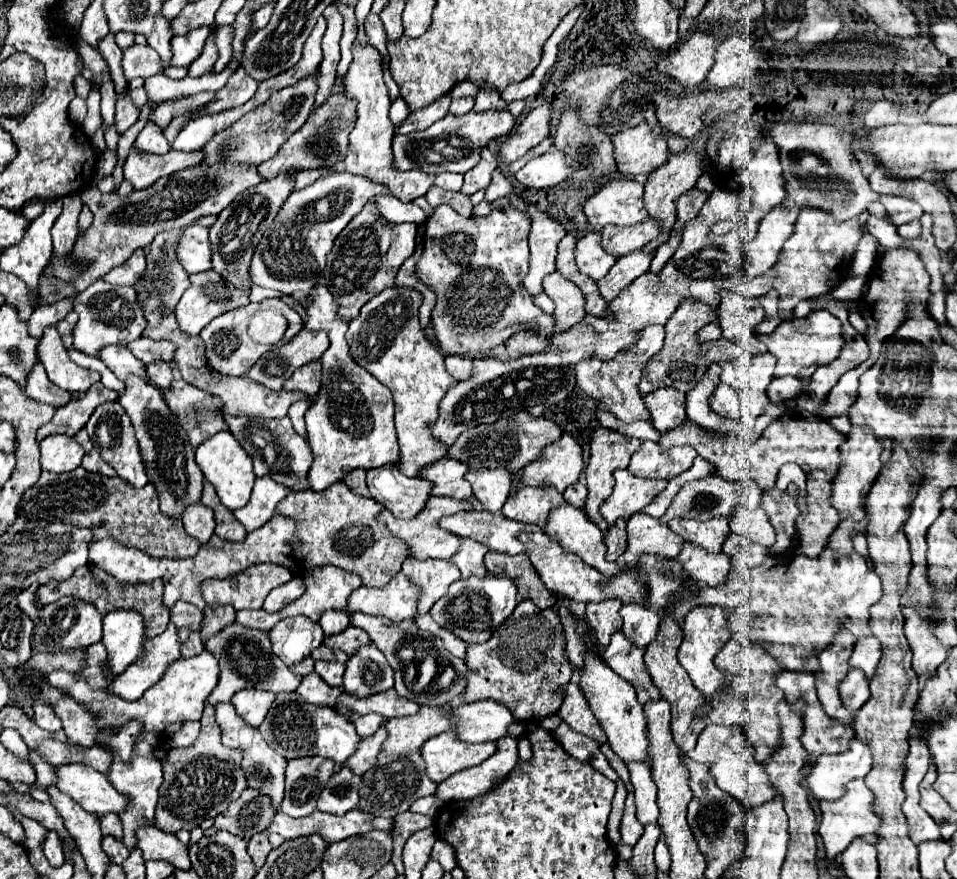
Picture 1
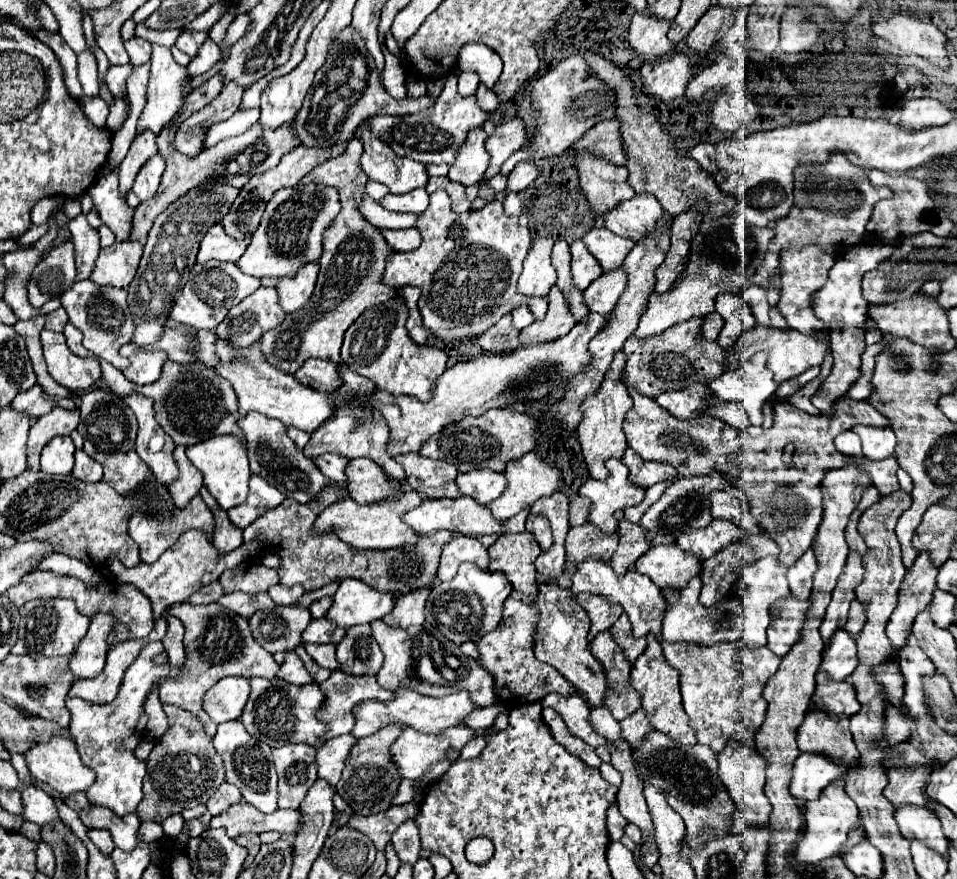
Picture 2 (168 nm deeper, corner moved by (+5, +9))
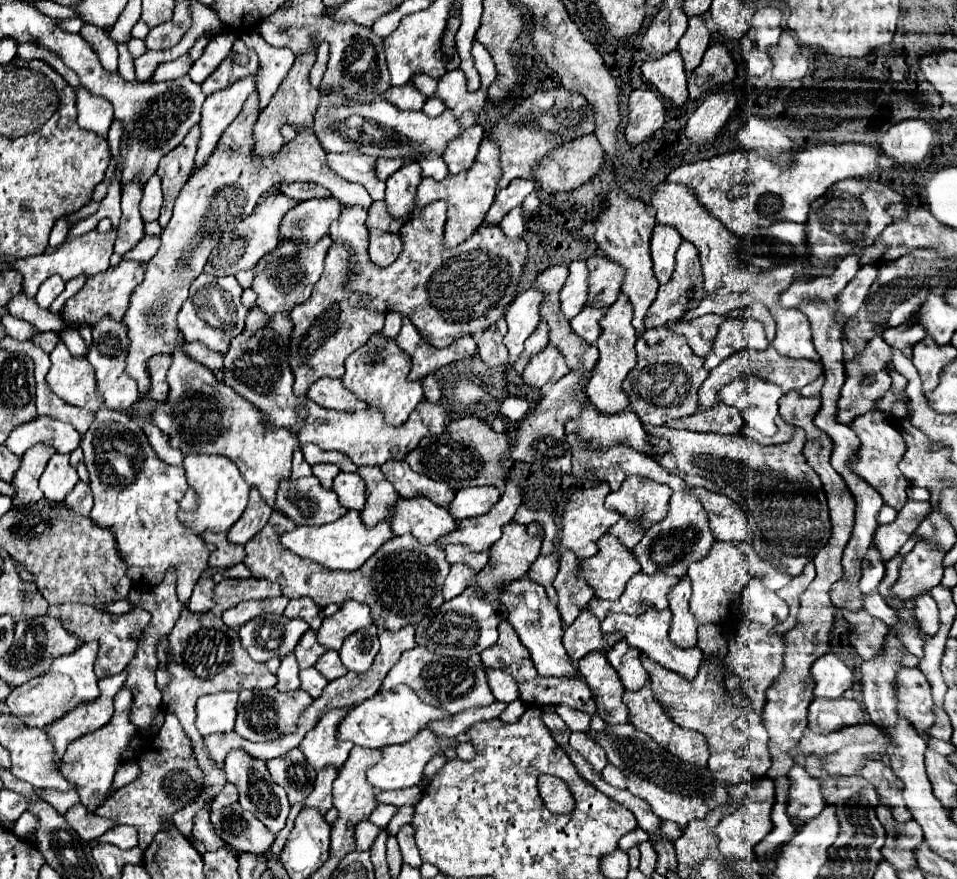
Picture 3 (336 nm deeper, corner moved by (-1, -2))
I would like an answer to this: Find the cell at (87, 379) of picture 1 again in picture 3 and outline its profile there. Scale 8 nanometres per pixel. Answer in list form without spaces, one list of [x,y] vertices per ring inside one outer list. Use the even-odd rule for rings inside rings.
[[[60,340],[50,354],[50,360],[52,368],[46,374],[50,390],[72,406],[98,412],[102,400],[98,400],[98,394],[94,392],[94,368],[90,368],[86,356],[72,356]]]

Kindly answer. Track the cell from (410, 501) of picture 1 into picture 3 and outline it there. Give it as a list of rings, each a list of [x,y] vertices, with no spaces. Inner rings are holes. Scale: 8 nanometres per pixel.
[[[340,472],[334,478],[332,490],[338,494],[338,502],[348,508],[348,510],[362,510],[362,504],[366,502],[366,494],[364,494],[364,484],[362,478],[358,474],[346,474]]]

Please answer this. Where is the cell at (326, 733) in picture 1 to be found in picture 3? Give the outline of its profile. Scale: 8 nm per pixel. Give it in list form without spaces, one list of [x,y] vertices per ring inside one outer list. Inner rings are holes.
[[[276,688],[270,690],[242,690],[238,694],[238,716],[234,732],[240,734],[246,740],[254,742],[266,742],[278,738],[278,734],[290,734],[296,728],[298,716],[304,712],[306,706],[310,706],[312,698],[304,690],[296,692],[278,692]]]

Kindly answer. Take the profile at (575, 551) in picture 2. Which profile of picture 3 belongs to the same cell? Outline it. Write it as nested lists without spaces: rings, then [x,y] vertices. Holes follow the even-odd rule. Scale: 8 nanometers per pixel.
[[[572,552],[560,554],[558,574],[554,578],[554,588],[558,594],[558,610],[564,626],[570,626],[580,610],[594,598],[594,590],[586,588],[582,580],[574,580],[574,568],[582,564]]]

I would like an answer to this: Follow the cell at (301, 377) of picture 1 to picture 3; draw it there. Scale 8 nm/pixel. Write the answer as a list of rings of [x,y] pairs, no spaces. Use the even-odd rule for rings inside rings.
[[[322,378],[316,384],[312,384],[308,398],[316,402],[322,408],[328,410],[340,410],[340,412],[356,412],[356,410],[366,410],[368,406],[362,404],[354,394],[346,392],[342,388],[340,380],[334,378]]]

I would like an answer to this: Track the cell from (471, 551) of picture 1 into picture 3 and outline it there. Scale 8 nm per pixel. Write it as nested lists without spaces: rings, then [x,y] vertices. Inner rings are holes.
[[[454,564],[446,582],[444,582],[444,590],[442,590],[444,600],[452,600],[458,594],[462,594],[466,588],[476,586],[474,578],[476,578],[476,574],[466,564]]]

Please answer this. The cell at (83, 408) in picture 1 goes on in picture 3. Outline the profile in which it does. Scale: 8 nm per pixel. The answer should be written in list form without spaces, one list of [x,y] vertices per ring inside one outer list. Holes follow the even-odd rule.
[[[30,448],[30,452],[22,456],[22,464],[12,480],[12,486],[16,488],[16,496],[12,502],[14,510],[22,510],[28,504],[34,504],[42,498],[38,480],[52,454],[54,454],[54,448]]]

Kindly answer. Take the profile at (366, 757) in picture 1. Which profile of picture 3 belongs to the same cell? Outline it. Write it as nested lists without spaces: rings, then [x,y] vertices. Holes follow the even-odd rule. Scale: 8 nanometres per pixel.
[[[326,768],[322,772],[318,772],[316,776],[316,784],[312,794],[306,798],[306,806],[308,808],[316,808],[320,814],[326,814],[332,808],[332,782],[336,780],[336,772],[334,768]]]

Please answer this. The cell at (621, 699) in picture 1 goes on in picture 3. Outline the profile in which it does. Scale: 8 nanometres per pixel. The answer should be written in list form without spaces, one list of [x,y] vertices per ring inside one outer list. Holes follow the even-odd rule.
[[[528,578],[512,580],[512,582],[502,586],[500,602],[506,606],[508,622],[518,632],[520,642],[530,650],[538,674],[542,674],[542,676],[562,676],[562,674],[572,676],[572,674],[578,674],[578,668],[566,656],[566,650],[562,646],[564,624],[560,620],[560,612],[558,612],[556,604],[552,604],[548,600],[548,596],[546,596],[546,592],[540,584],[534,584]]]

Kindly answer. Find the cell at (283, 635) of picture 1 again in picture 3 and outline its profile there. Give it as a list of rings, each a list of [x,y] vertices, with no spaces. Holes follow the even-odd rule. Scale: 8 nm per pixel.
[[[260,614],[238,630],[242,648],[256,662],[268,662],[274,656],[282,658],[294,652],[300,636],[308,624],[300,618],[286,618],[276,614]]]

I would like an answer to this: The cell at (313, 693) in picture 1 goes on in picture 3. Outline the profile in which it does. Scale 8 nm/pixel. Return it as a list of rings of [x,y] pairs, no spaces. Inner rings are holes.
[[[286,654],[280,662],[280,668],[276,670],[276,690],[282,692],[290,692],[290,690],[298,690],[300,688],[300,680],[298,680],[298,662],[294,660],[294,654]]]

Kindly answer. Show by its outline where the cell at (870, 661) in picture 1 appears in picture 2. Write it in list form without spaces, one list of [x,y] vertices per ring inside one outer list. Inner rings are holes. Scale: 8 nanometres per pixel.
[[[840,629],[836,631],[836,637],[832,637],[830,647],[822,655],[822,671],[826,671],[832,679],[842,681],[848,675],[854,673],[858,667],[858,649],[856,649],[856,637],[848,631]]]

